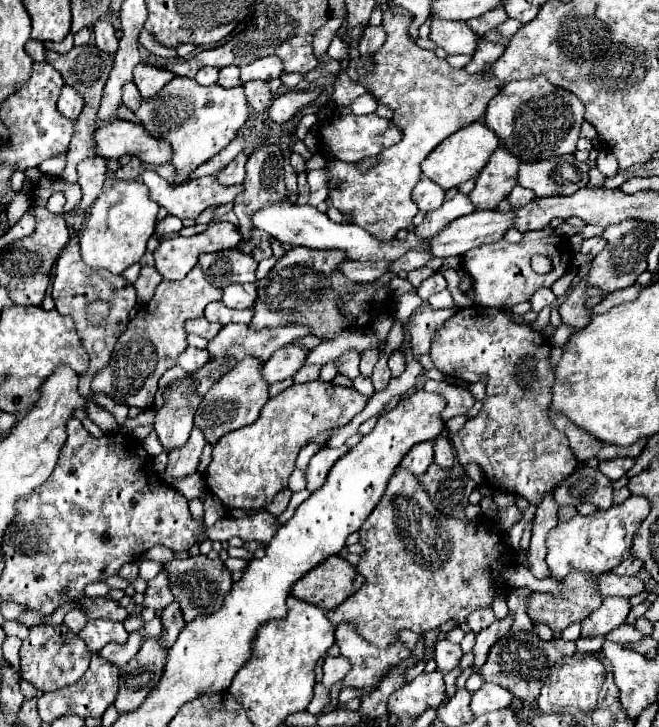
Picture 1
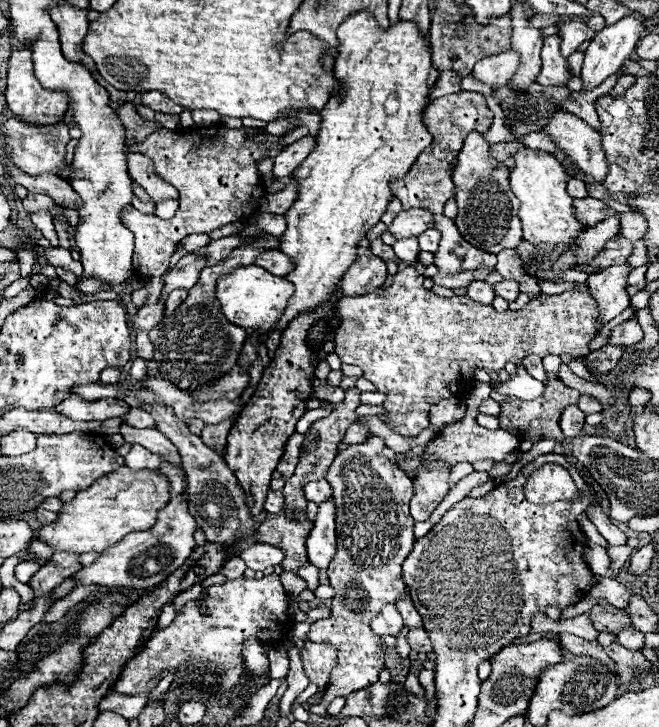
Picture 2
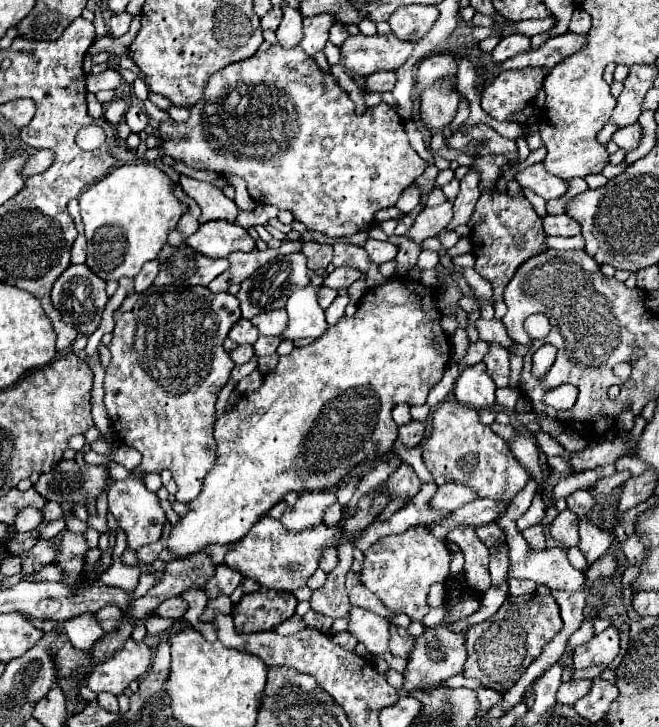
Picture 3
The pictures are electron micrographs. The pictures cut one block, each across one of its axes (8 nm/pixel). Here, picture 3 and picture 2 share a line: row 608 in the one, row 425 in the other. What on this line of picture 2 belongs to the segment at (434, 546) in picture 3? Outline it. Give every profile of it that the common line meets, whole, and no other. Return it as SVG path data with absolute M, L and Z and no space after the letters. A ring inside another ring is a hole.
M408 266L394 276L390 288L378 288L370 294L352 298L340 296L334 304L336 316L340 318L340 326L334 332L334 352L342 358L344 364L360 366L364 378L386 394L384 422L402 436L418 436L422 430L426 430L430 406L464 390L470 384L476 368L498 372L512 358L522 360L528 354L570 354L574 358L582 358L590 352L588 344L598 334L598 306L588 292L570 290L558 296L542 294L538 298L532 298L522 310L506 310L498 314L492 306L480 306L468 296L436 296L432 290L424 288L422 282L422 274L416 268Z

